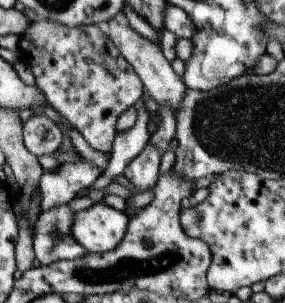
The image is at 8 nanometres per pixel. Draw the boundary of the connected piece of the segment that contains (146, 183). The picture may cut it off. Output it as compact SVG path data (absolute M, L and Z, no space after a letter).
M149 143L143 152L127 165L123 175L133 185L132 191L135 194L154 190L160 175L159 165L162 155L157 147Z

